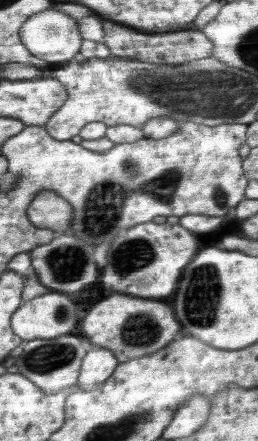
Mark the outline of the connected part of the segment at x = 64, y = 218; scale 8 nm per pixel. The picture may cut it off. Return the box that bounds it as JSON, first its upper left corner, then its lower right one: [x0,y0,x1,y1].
[27,192,73,231]

